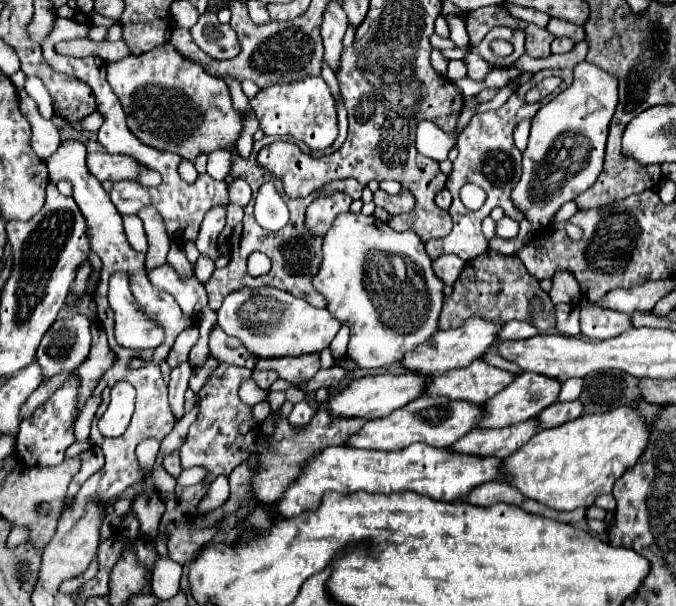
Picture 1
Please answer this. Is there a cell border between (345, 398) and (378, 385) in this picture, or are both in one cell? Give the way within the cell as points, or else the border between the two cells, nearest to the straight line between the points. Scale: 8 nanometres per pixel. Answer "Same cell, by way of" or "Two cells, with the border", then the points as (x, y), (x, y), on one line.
Same cell, by way of (361, 394)

